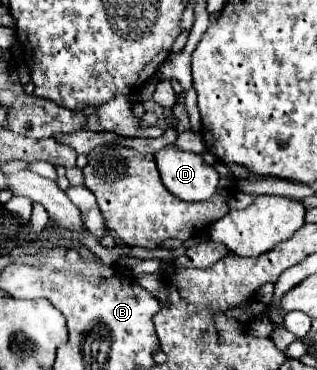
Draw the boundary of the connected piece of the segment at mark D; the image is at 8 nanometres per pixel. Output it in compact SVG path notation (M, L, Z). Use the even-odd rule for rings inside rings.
M165 146L155 160L167 190L185 202L207 202L219 188L219 174L199 154Z

